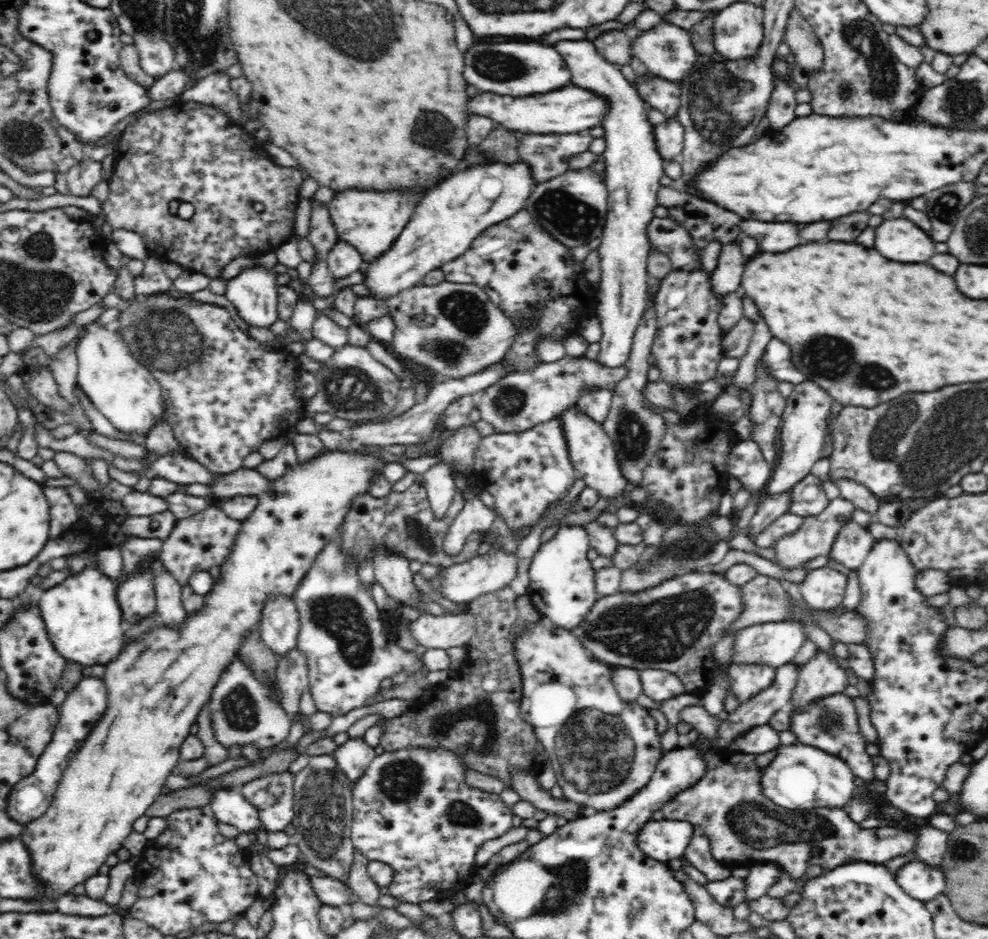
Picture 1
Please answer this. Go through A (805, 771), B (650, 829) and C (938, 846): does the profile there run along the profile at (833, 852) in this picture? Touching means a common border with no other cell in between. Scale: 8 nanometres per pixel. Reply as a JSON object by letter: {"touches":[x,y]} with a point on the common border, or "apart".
{"A":{"touches":[786,808]},"B":{"touches":[678,820]},"C":{"touches":[916,839]}}

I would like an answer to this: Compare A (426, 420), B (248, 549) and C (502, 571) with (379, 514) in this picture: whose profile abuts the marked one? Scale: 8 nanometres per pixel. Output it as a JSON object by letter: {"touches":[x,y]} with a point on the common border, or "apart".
{"A":"apart","B":{"touches":[353,502]},"C":{"touches":[461,563]}}

